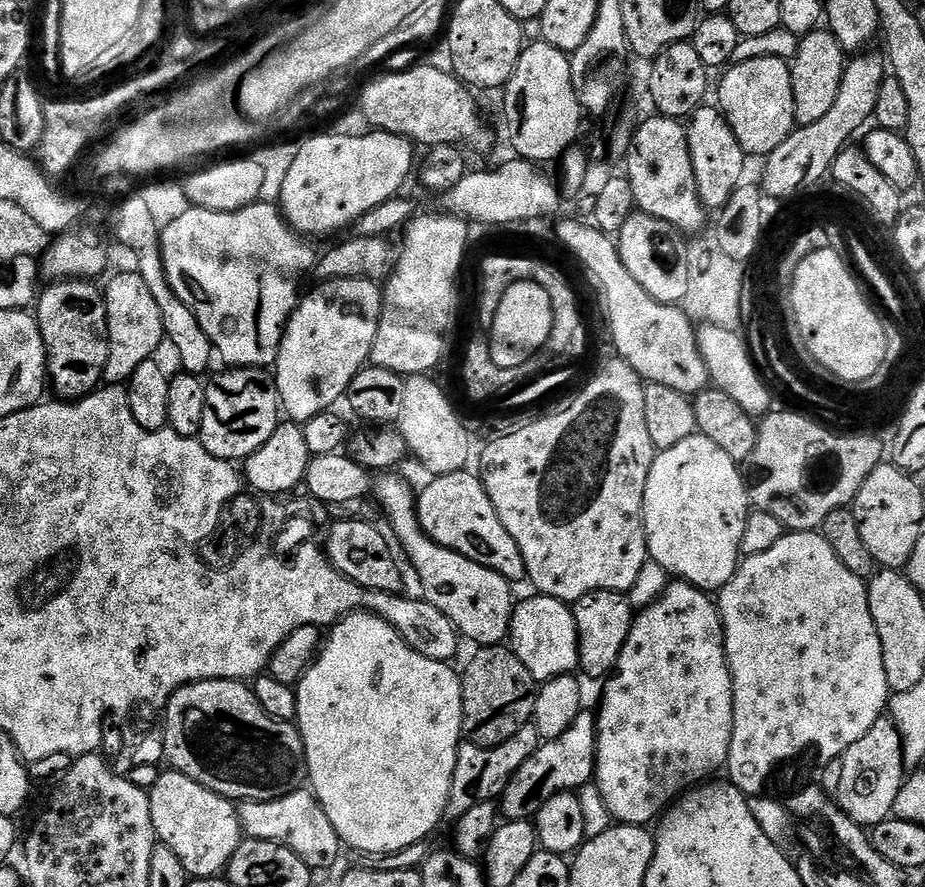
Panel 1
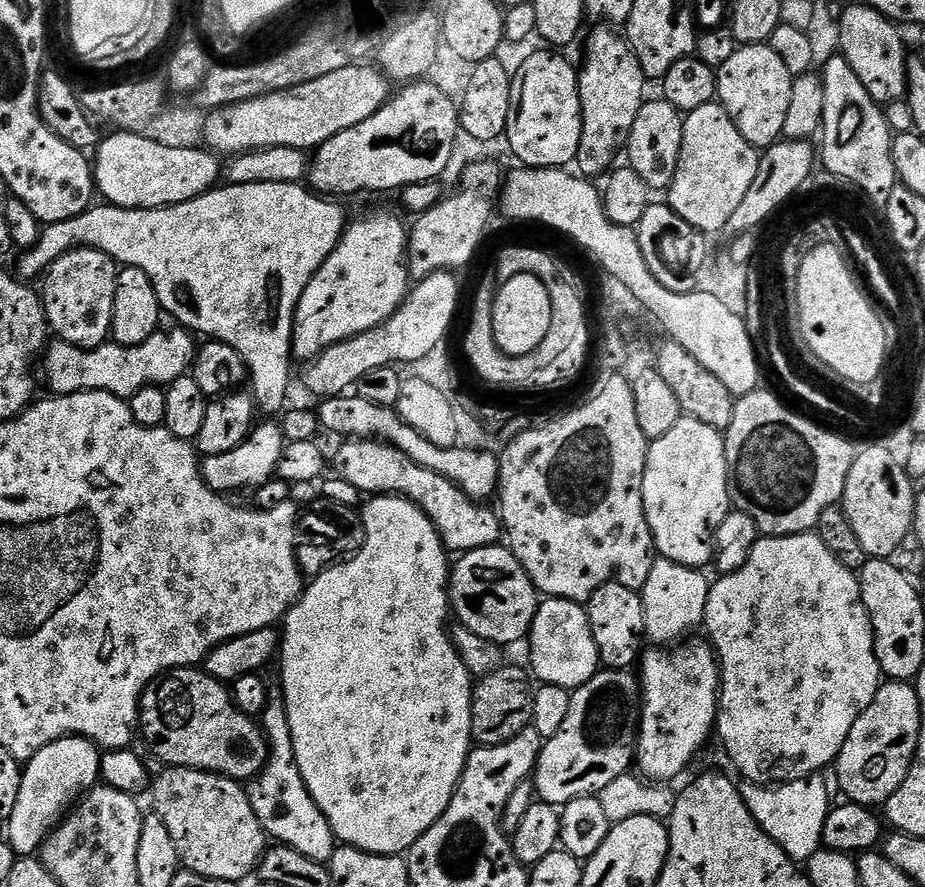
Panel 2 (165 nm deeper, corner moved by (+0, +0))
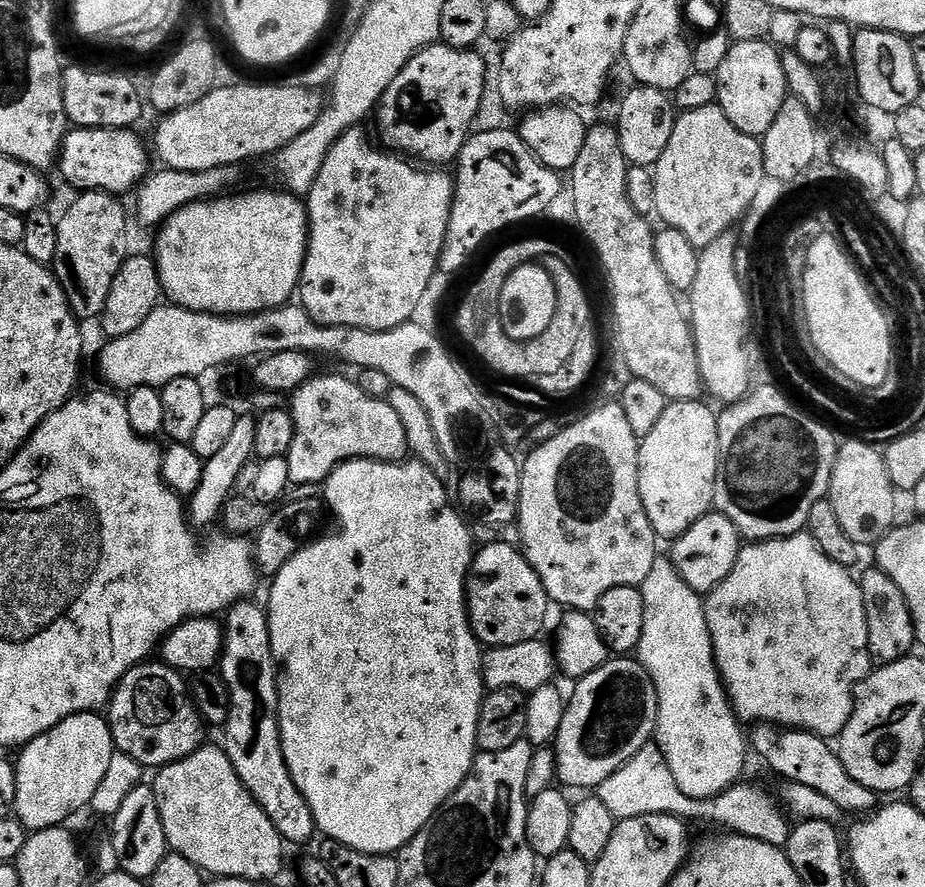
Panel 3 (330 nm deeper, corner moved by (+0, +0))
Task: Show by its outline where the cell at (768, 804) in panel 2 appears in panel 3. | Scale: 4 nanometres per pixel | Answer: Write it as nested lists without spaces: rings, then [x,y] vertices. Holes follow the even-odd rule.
[[[649,742],[642,746],[642,750],[638,750],[638,754],[634,754],[634,758],[630,758],[630,762],[626,762],[626,766],[614,770],[614,774],[610,774],[610,778],[600,784],[598,795],[606,805],[606,810],[610,810],[617,821],[642,818],[650,814],[679,816],[685,822],[705,820],[708,824],[717,824],[720,827],[717,829],[725,833],[785,847],[792,828],[783,809],[766,791],[744,783],[737,782],[709,800],[690,798],[682,794],[674,774],[670,774],[670,766],[666,766],[666,758],[660,747],[655,742]]]

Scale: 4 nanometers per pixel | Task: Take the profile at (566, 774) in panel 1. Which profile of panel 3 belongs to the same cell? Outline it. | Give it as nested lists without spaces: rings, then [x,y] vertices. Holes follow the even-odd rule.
[[[609,658],[594,674],[575,681],[573,688],[554,741],[554,772],[572,788],[596,790],[655,737],[658,694],[636,658]]]

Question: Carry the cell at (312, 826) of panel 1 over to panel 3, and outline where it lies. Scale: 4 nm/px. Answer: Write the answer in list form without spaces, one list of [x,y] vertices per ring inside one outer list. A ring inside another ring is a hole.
[[[241,602],[228,609],[224,625],[224,652],[220,656],[218,674],[226,682],[230,694],[230,714],[224,723],[222,747],[230,758],[238,778],[246,786],[246,790],[262,806],[266,818],[274,822],[274,830],[289,845],[304,844],[312,835],[317,835],[318,829],[314,822],[314,814],[306,802],[306,798],[298,790],[290,770],[286,766],[286,758],[280,741],[280,685],[276,659],[270,646],[270,626],[268,613],[253,602]]]

